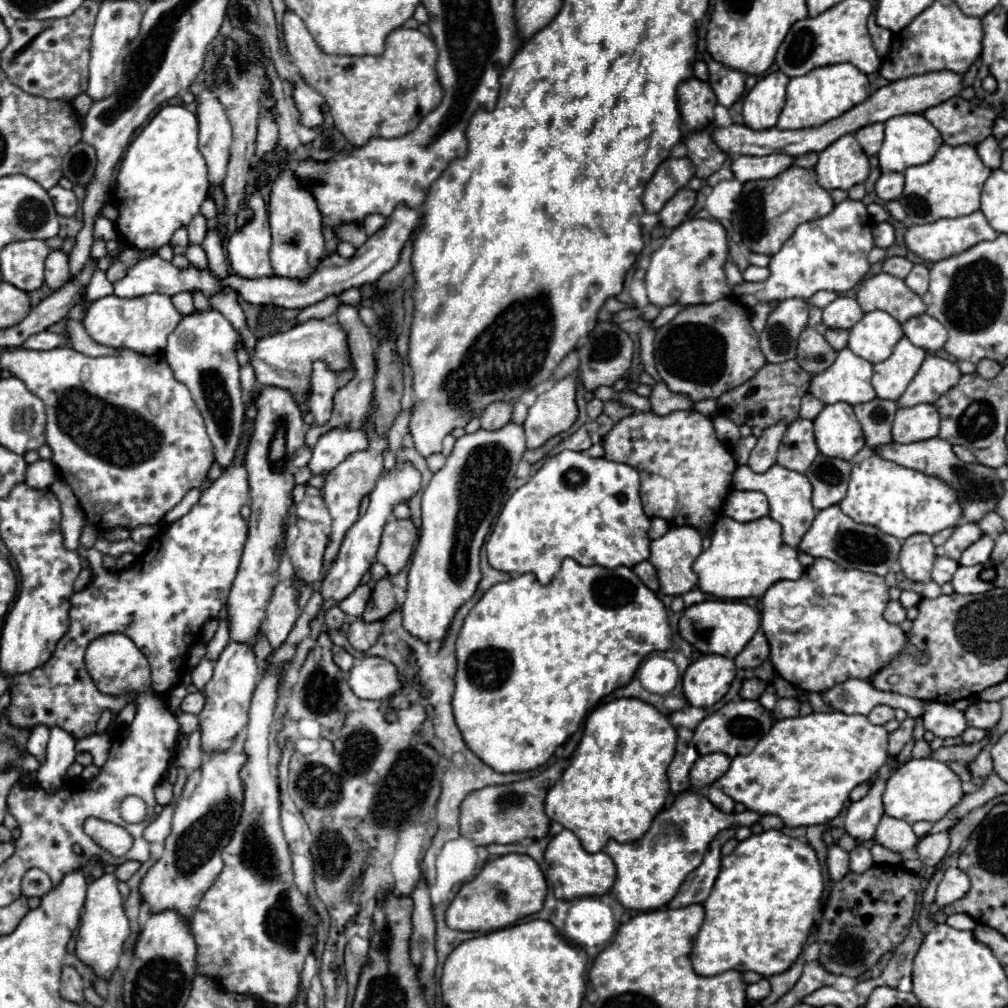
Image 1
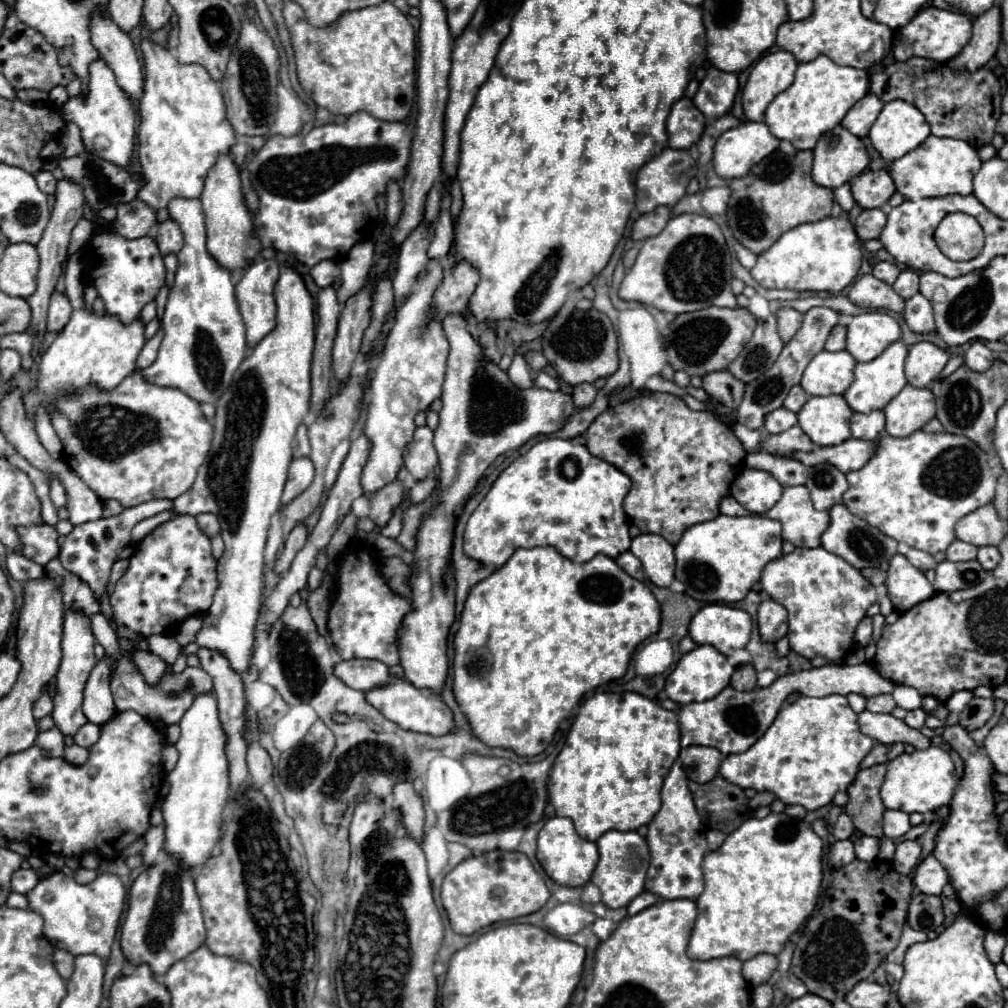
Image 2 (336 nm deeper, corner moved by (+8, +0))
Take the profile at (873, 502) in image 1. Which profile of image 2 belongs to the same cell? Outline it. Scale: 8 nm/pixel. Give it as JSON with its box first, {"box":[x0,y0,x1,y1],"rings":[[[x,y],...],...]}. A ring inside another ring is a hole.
{"box":[842,429,998,555],"rings":[[[922,429],[908,437],[882,433],[874,441],[874,455],[870,461],[862,469],[846,475],[850,487],[842,499],[852,515],[868,521],[872,527],[878,527],[888,537],[934,555],[938,551],[946,551],[946,547],[956,539],[954,527],[964,515],[992,503],[998,479],[992,475],[988,459],[990,455],[964,435],[952,435],[946,431],[926,433]]]}

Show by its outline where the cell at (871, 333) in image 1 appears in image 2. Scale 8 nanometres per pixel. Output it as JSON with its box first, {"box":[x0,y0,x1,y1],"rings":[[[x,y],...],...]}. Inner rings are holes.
{"box":[846,311,900,361],"rings":[[[868,311],[852,317],[848,325],[846,349],[854,355],[856,361],[872,361],[898,339],[900,325],[892,315]]]}

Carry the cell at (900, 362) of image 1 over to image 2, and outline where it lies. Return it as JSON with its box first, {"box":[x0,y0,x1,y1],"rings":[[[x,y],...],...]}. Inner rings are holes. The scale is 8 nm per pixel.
{"box":[844,341,908,413],"rings":[[[896,341],[880,357],[868,363],[858,363],[854,367],[854,381],[844,391],[844,399],[848,401],[850,409],[858,413],[870,413],[874,409],[884,409],[884,405],[888,405],[888,401],[896,397],[896,393],[900,393],[900,389],[906,385],[906,375],[904,375],[906,355],[908,355],[908,349],[900,341]]]}

